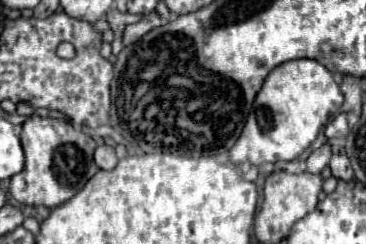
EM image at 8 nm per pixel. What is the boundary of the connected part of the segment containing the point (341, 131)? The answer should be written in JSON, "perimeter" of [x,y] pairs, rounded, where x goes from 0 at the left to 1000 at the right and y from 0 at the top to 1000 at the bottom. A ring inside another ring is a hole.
{"perimeter":[[[921,467],[893,516],[888,516],[888,557],[893,566],[943,566],[954,541],[954,516],[948,516],[948,467]]]}

